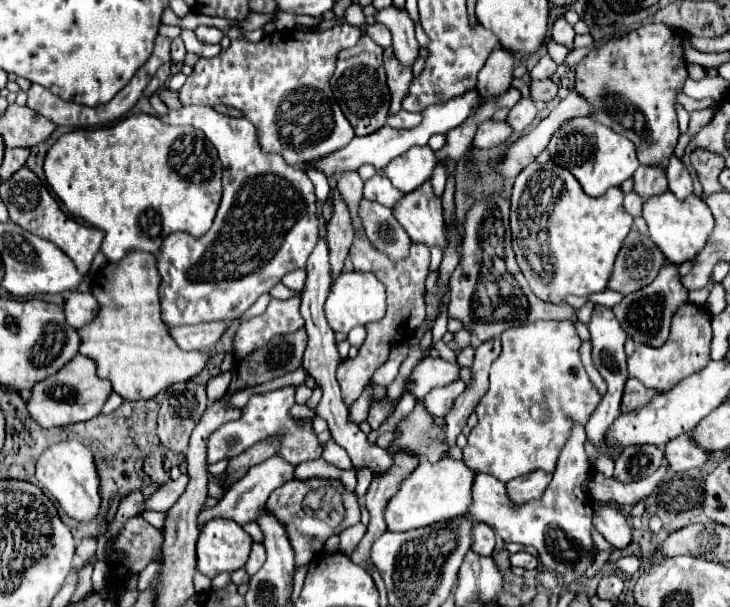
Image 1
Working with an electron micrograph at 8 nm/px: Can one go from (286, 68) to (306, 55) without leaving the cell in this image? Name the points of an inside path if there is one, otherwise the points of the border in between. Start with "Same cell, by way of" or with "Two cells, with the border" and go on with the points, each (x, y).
Same cell, by way of (294, 61)

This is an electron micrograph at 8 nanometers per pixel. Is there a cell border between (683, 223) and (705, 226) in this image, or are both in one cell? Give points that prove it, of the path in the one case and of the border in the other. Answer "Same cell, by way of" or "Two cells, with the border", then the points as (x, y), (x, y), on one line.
Same cell, by way of (693, 221)

